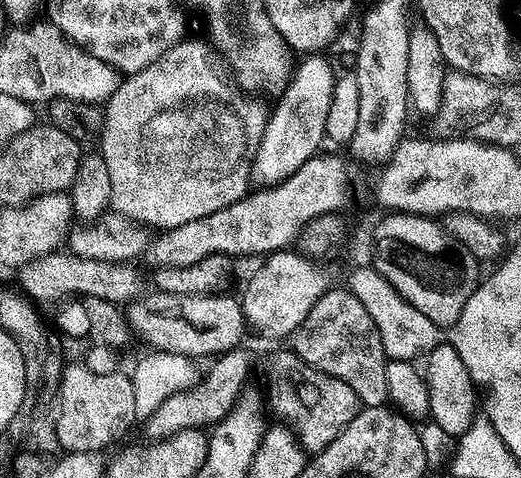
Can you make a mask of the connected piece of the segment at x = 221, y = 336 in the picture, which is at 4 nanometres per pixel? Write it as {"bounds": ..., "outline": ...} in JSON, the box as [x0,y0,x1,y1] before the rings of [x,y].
{"bounds":[126,291,246,359],"outline":[[[159,291],[145,292],[134,301],[127,302],[126,322],[129,330],[136,333],[148,344],[149,350],[157,353],[173,353],[174,355],[186,355],[193,359],[200,357],[211,358],[213,355],[229,353],[231,349],[237,348],[244,337],[246,322],[241,302],[234,296],[229,295],[174,295],[173,293],[162,293]]]}

